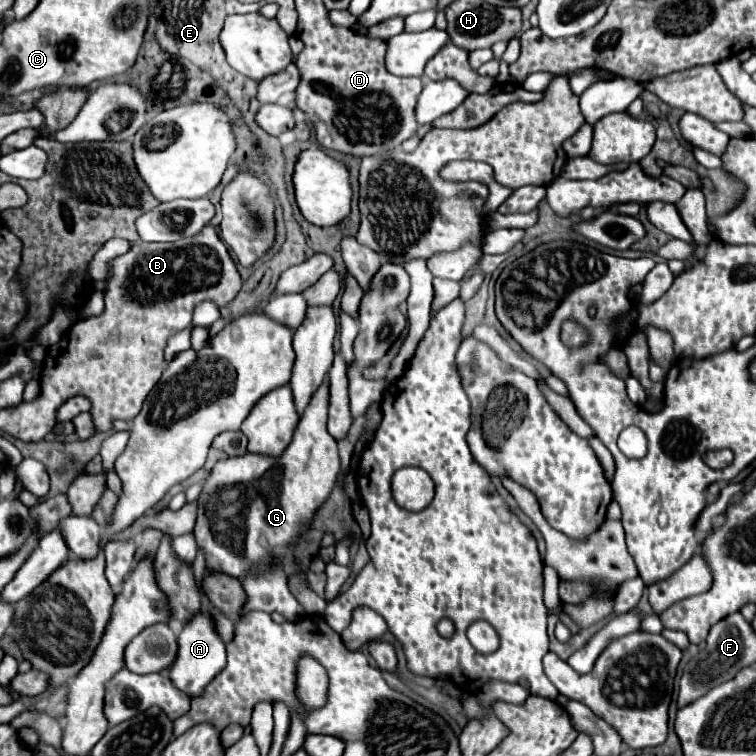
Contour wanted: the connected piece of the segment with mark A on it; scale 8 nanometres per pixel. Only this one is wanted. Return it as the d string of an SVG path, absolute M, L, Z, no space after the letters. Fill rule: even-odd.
M207 612L195 614L191 622L183 626L177 642L179 642L179 654L169 670L169 680L177 690L187 694L189 698L201 696L203 688L213 680L213 676L225 668L225 644L215 632L215 624Z

